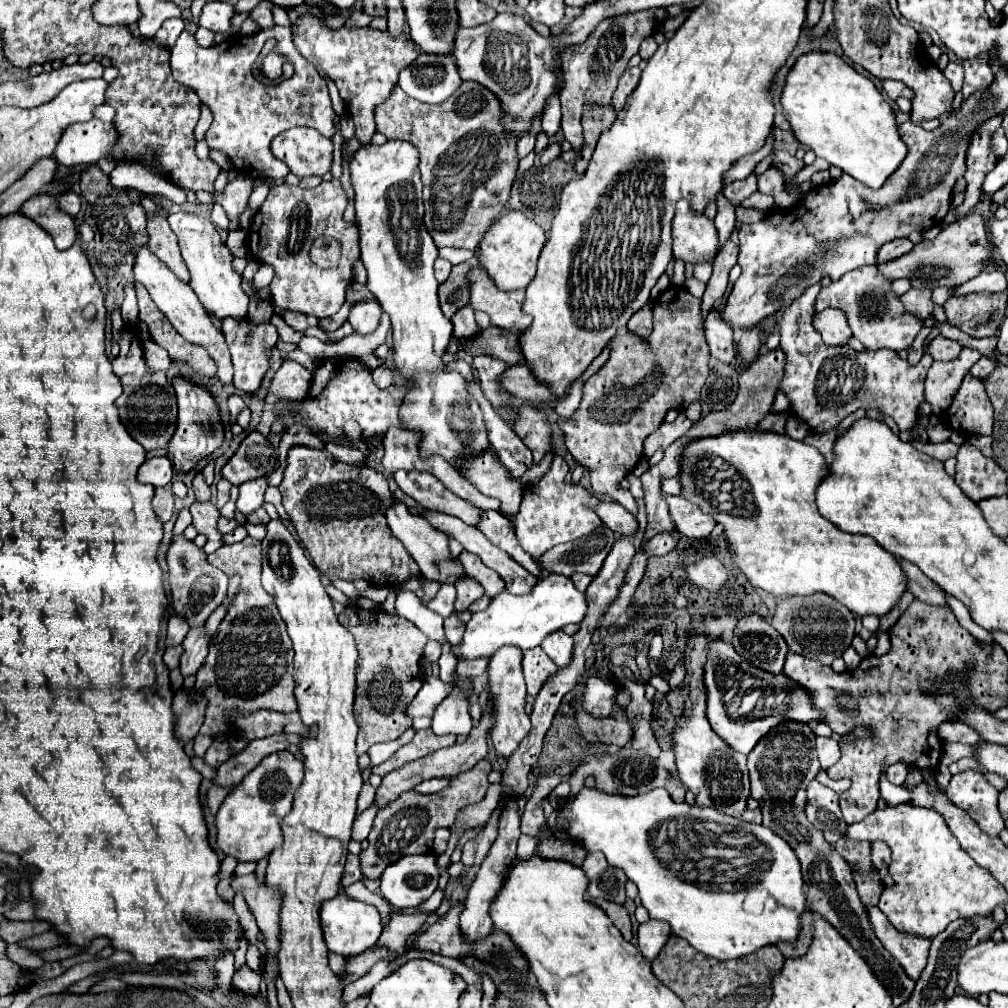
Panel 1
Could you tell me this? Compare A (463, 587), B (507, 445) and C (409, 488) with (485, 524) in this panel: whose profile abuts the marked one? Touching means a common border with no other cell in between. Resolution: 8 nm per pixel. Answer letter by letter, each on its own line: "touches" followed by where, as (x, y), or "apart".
A: apart
B: apart
C: touches (480, 518)

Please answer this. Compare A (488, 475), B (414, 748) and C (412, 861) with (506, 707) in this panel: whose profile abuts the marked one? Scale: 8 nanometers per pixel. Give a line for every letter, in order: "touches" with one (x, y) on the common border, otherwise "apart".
A: apart
B: apart
C: apart

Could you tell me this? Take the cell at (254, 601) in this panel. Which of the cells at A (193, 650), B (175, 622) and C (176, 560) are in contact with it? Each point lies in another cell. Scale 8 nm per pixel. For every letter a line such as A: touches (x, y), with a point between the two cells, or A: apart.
A: touches (205, 657)
B: apart
C: touches (216, 568)

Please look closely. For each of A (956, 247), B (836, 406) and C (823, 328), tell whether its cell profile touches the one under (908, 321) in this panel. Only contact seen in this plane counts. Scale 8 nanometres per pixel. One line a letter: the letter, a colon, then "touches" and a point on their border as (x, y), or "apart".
A: touches (882, 274)
B: touches (882, 348)
C: touches (841, 310)

